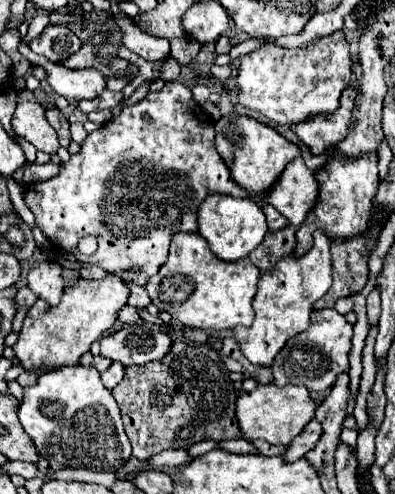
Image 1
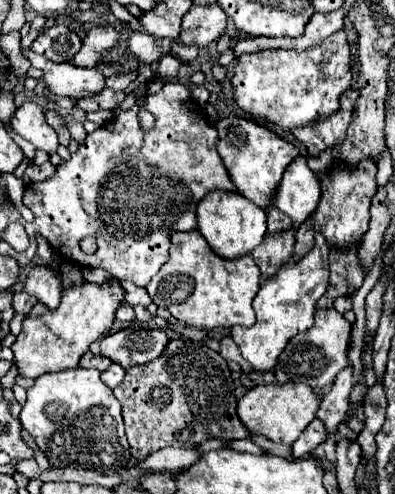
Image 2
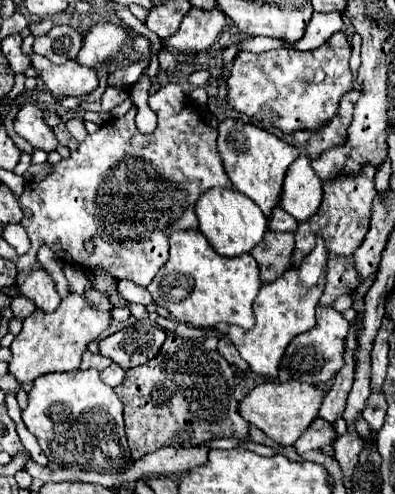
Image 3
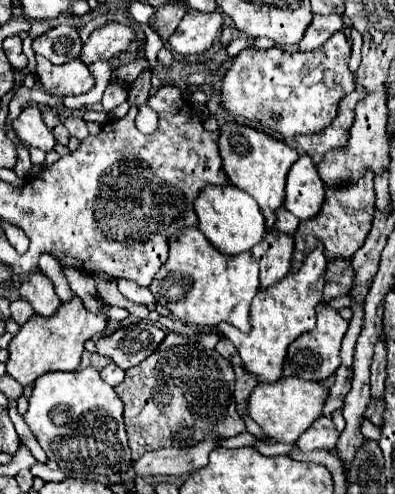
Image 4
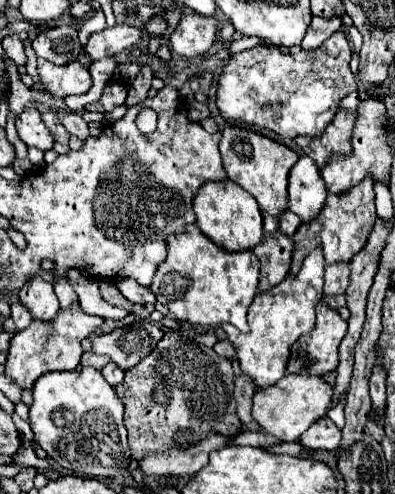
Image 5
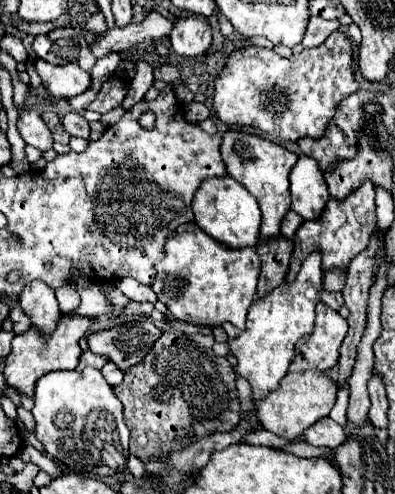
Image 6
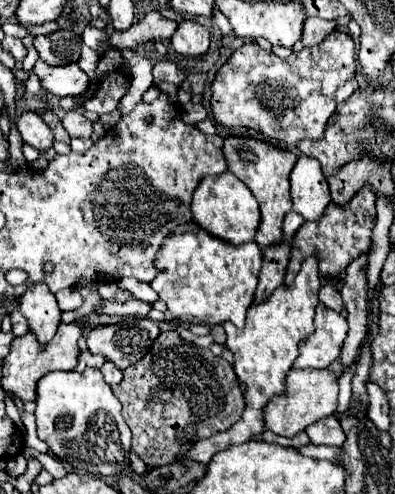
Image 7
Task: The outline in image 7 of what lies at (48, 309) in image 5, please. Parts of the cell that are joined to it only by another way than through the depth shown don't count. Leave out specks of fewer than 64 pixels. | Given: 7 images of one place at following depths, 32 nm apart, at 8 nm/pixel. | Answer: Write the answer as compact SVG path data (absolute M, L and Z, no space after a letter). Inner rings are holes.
M44 284L30 286L22 296L20 312L28 320L30 332L38 338L42 346L46 346L54 338L60 326L60 314L62 314L54 294Z

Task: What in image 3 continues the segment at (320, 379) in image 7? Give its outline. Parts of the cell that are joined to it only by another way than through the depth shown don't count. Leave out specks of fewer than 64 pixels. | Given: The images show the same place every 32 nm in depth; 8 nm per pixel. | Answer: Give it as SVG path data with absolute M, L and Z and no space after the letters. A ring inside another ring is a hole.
M286 380L286 382L264 382L258 384L240 404L240 416L256 424L266 436L274 442L290 446L294 444L300 434L318 418L320 404L324 402L324 390L312 384L304 384L300 380Z

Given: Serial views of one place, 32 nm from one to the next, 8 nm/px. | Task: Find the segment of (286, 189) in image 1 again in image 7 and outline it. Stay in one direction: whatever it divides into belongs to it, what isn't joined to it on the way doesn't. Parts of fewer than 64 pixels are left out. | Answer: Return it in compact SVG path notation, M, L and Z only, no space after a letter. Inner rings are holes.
M300 156L290 174L292 210L304 216L304 220L318 220L330 204L330 190L326 176L316 158Z

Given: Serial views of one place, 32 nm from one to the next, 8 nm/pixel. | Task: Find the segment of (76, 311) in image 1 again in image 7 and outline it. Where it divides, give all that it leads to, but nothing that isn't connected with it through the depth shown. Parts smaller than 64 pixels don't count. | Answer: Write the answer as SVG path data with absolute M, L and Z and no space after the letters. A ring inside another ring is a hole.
M72 322L72 324L60 324L54 340L42 348L36 340L34 334L26 334L20 338L12 340L10 352L4 358L2 364L2 390L10 394L10 398L18 398L22 402L34 402L36 400L36 384L38 380L54 370L74 370L78 364L78 344L76 340L82 336L82 326Z

